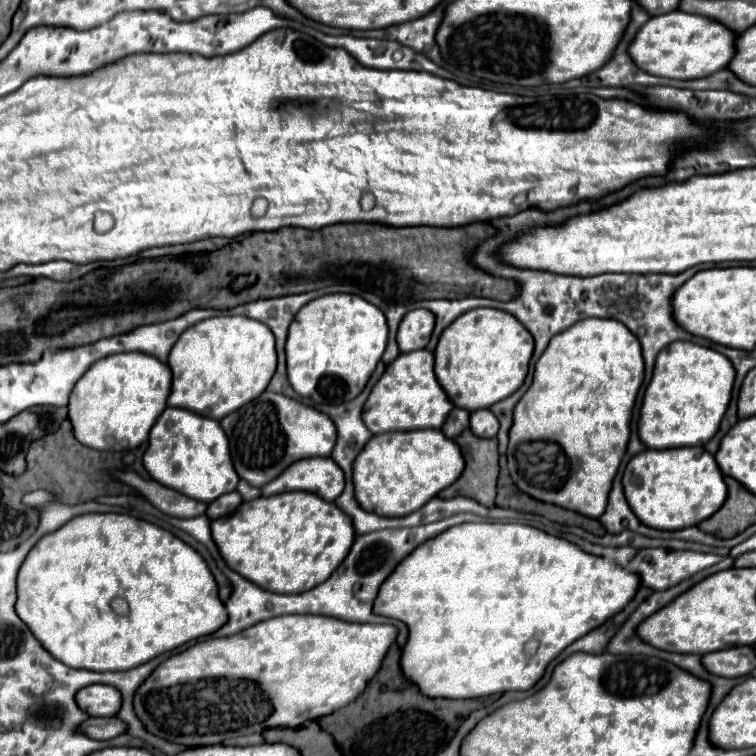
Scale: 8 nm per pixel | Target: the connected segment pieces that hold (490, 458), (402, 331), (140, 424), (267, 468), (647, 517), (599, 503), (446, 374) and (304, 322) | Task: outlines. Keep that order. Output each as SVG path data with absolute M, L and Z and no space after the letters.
M462 431L462 435L458 435L456 445L460 447L464 461L466 461L466 469L462 471L462 475L456 479L456 483L452 483L450 487L441 491L438 496L443 499L450 499L456 496L472 497L474 501L486 505L486 507L494 507L494 499L496 499L496 479L498 479L498 439L480 439L476 435L468 431Z
M428 309L408 311L402 317L400 327L398 327L398 335L396 335L400 353L424 349L428 345L428 341L430 341L434 321L436 321L436 317Z
M116 353L98 359L78 379L68 401L74 437L82 445L98 451L126 451L146 443L148 431L166 407L170 381L170 367L144 353Z
M264 391L252 403L226 415L220 425L228 437L238 477L254 487L262 487L276 479L294 461L306 457L330 457L336 443L336 427L328 415L302 405L296 399L270 391Z
M678 447L678 449L664 449L664 451L644 449L642 453L634 455L626 465L622 487L634 515L644 525L662 529L662 531L676 531L676 529L698 525L700 521L708 519L708 515L714 515L726 499L726 483L724 483L722 471L716 465L714 457L704 447Z
M588 317L582 319L580 323L574 323L572 327L568 327L568 331L562 331L560 335L556 335L556 339L552 339L552 343L548 343L546 351L542 353L542 357L536 363L534 369L534 379L530 389L522 395L522 399L518 401L518 405L514 407L514 425L510 429L510 445L508 445L508 469L510 469L510 477L516 483L516 487L524 493L528 493L530 497L544 501L544 503L552 503L570 511L576 511L580 515L586 517L594 517L598 519L604 513L606 507L606 499L608 499L608 491L612 485L614 475L618 473L620 461L626 453L626 445L628 445L628 437L630 437L630 419L632 419L632 409L634 409L634 401L638 395L638 389L644 381L644 359L642 359L642 351L640 351L640 343L638 339L620 323L614 319L598 319L598 317Z
M472 309L442 331L434 349L434 373L456 407L466 411L488 409L524 383L532 351L534 339L514 315L500 309Z
M330 293L312 299L296 313L288 329L286 363L290 385L314 403L348 403L368 383L386 349L386 339L384 313L360 295Z

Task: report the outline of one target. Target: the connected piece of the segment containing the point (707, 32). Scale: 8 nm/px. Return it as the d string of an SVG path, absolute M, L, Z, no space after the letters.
M676 9L672 13L650 17L628 45L628 55L636 67L650 75L668 79L696 79L726 69L734 55L734 39L736 33L728 31L724 25L702 15Z

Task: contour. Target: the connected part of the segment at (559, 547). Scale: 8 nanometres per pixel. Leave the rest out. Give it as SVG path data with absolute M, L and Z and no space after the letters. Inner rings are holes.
M482 521L482 523L464 523L464 525L450 527L448 531L442 531L440 535L436 535L436 539L424 541L416 551L412 551L412 555L408 555L408 559L404 559L404 563L398 563L396 571L384 581L384 587L378 591L378 595L374 599L372 611L376 611L376 615L400 619L408 625L408 643L402 649L400 667L402 667L404 677L408 681L416 683L416 687L420 687L422 695L450 697L450 699L472 699L472 697L504 693L504 691L528 691L544 675L546 665L556 655L560 655L570 643L574 643L588 631L600 627L608 617L622 611L626 607L626 603L634 597L638 587L640 587L640 581L636 579L636 575L632 575L628 571L620 571L618 565L614 565L606 559L598 559L594 555L584 553L580 547L576 547L574 543L570 543L566 539L548 535L530 525ZM528 641L534 641L536 647L526 647Z

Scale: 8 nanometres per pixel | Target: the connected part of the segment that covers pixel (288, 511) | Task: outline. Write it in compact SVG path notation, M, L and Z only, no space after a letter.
M286 491L244 501L232 515L212 521L212 539L226 565L274 593L304 593L324 583L354 543L352 519L308 491Z

